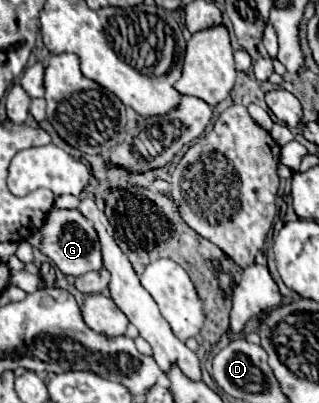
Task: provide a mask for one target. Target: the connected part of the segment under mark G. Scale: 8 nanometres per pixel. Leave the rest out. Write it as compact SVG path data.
M54 206L48 212L42 228L28 238L28 244L32 248L38 248L64 274L82 276L90 270L100 270L102 268L102 248L100 248L98 234L96 234L94 226L78 210L68 210L68 208L56 208Z

